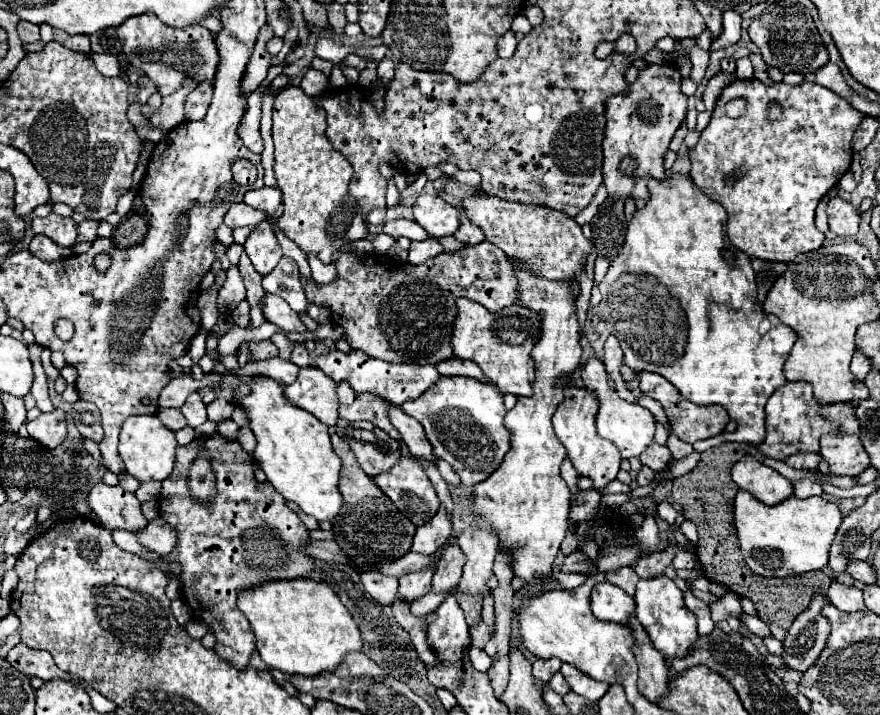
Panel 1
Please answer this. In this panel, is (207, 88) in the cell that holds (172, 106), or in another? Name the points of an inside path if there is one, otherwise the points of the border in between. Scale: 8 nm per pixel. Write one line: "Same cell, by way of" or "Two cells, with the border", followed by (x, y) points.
Two cells, with the border (185, 120), (184, 106), (187, 97), (198, 87), (198, 84)

